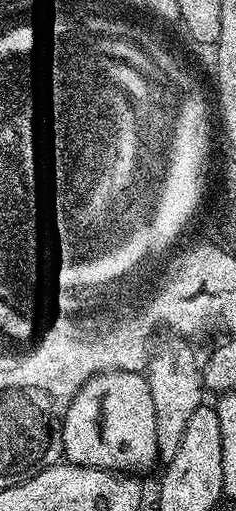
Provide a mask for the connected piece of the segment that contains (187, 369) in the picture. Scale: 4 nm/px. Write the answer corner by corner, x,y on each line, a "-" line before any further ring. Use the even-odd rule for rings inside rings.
172,335
159,349
150,353
145,369
145,379
149,386
149,394
153,394
153,410
155,411
155,437
159,447
158,459
166,462
177,454
177,446
181,446
181,438
185,434
185,426
193,410
204,407
205,387
201,364
195,361
195,352
188,341
181,335

